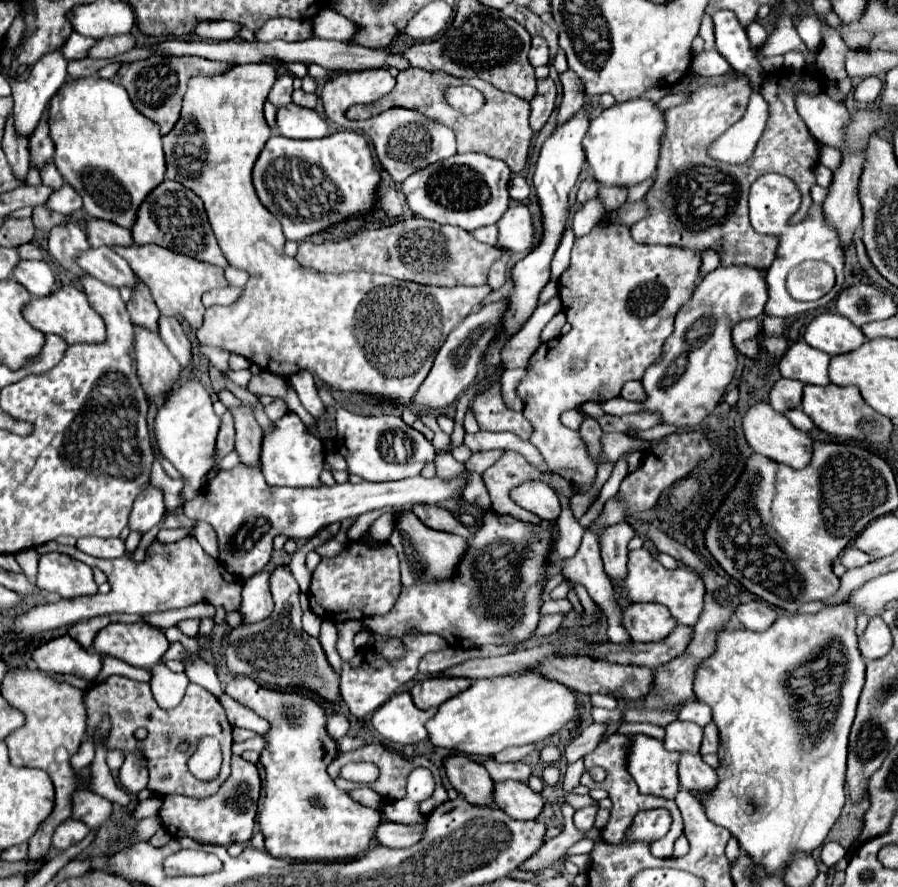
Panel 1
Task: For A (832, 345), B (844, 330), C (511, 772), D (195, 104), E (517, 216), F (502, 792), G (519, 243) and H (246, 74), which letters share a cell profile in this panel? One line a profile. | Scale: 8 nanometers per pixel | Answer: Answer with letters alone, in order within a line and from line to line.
A B
C
D H
E G
F

